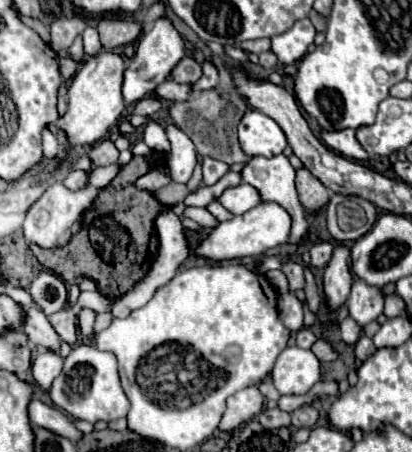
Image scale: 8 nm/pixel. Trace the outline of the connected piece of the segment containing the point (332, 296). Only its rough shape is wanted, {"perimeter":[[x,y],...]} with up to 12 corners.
{"perimeter":[[337,245],[323,275],[331,311],[347,301],[351,251]]}

